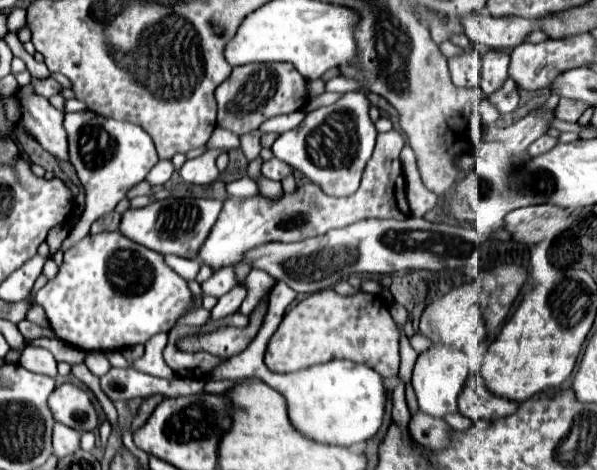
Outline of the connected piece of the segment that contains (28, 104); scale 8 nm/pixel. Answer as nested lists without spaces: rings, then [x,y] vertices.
[[[31,95],[21,103],[23,123],[35,135],[45,151],[61,161],[69,161],[67,133],[63,129],[63,113],[59,113],[45,97]]]

